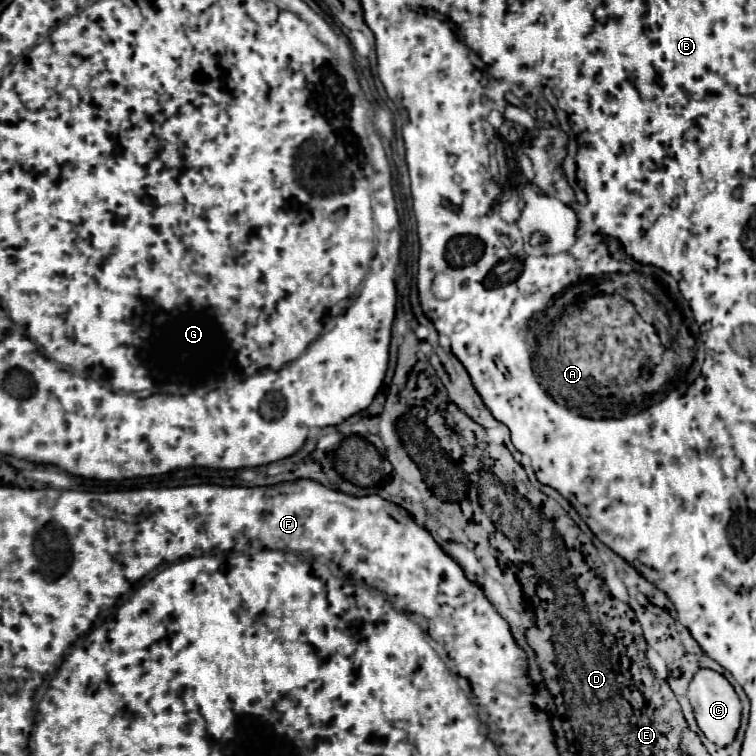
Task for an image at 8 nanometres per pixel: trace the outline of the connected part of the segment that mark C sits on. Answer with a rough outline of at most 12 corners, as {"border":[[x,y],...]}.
{"border":[[723,675],[689,685],[695,721],[719,747],[735,741],[741,703]]}

